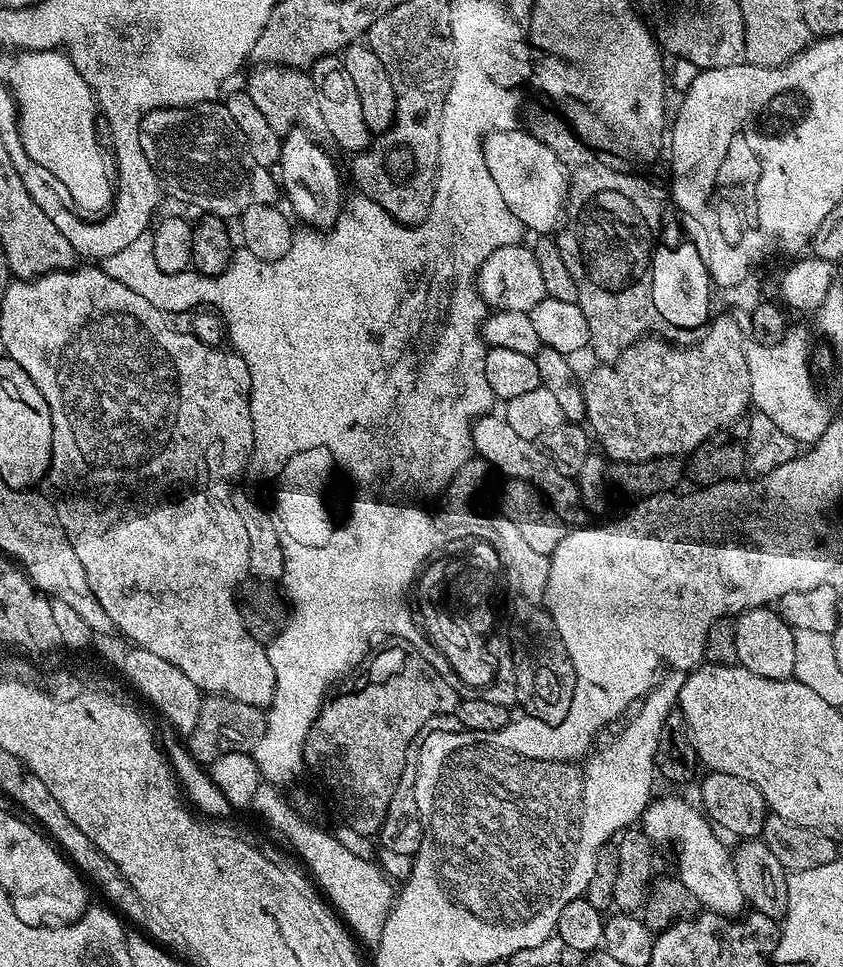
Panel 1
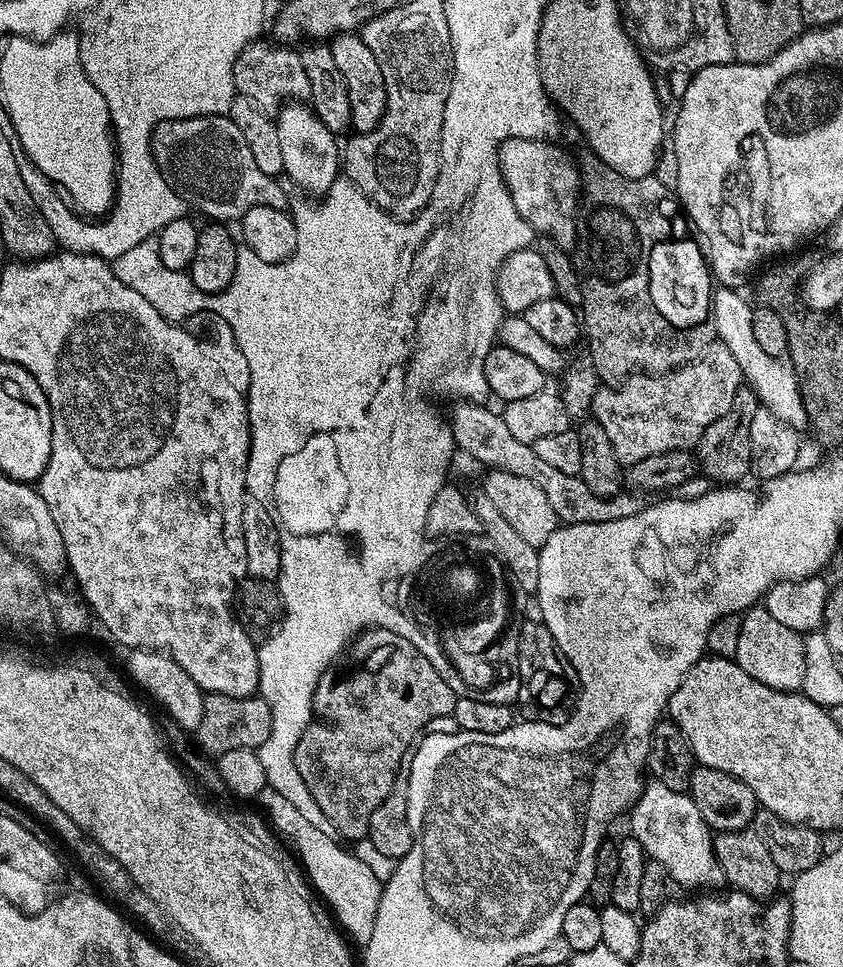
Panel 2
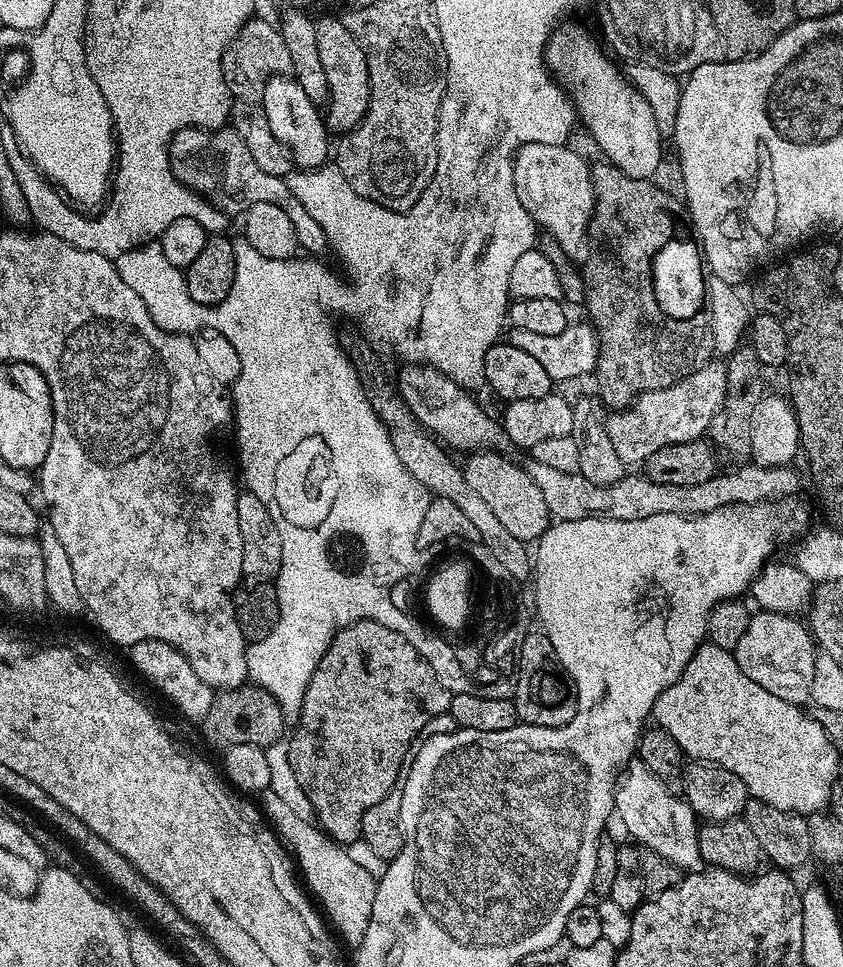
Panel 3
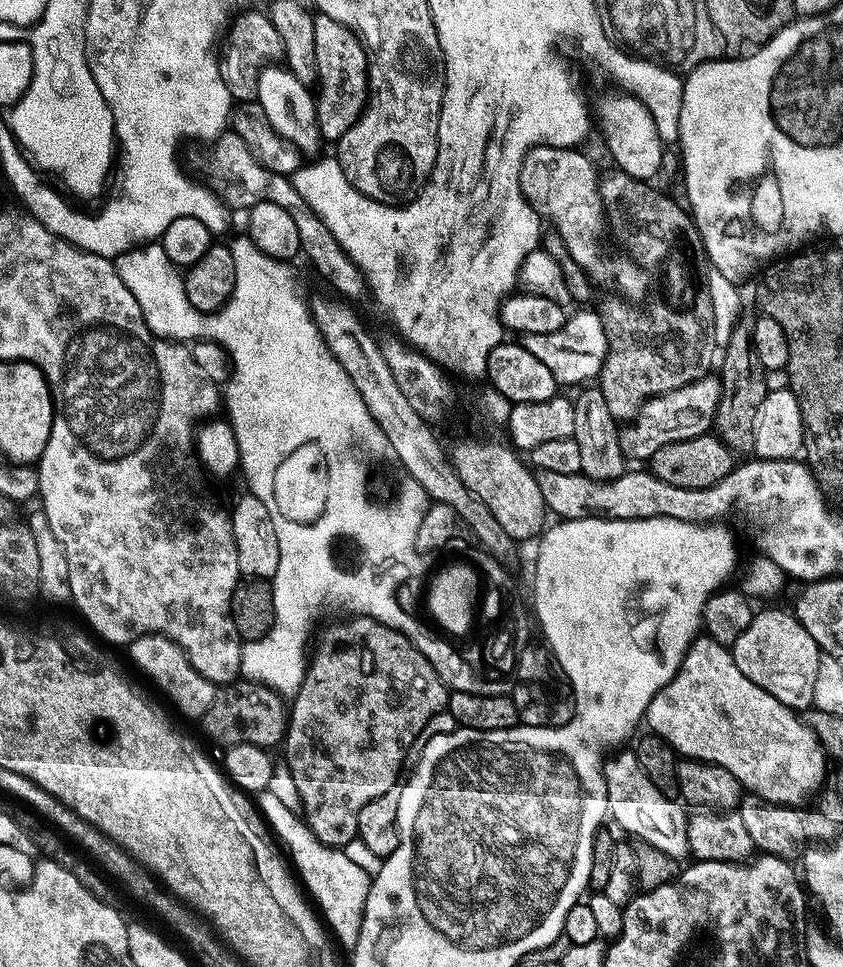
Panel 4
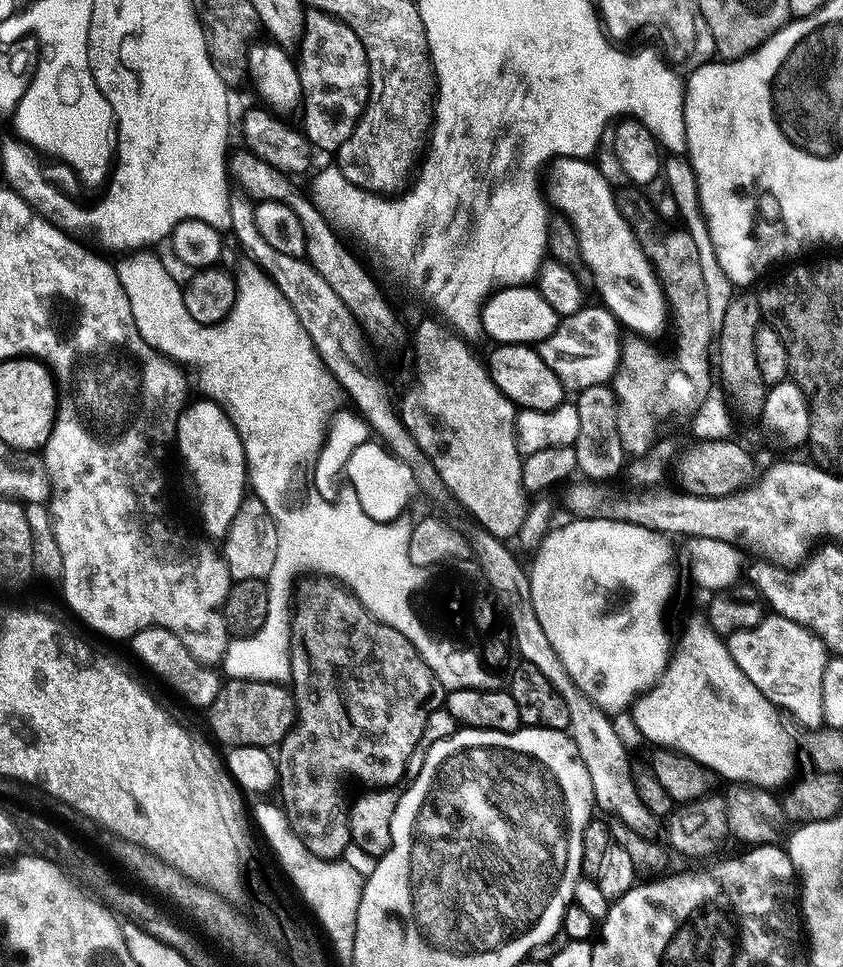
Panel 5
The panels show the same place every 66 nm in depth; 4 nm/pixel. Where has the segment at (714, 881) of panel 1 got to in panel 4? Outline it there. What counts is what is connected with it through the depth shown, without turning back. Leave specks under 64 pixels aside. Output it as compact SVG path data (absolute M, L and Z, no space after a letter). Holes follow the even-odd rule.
M621 749L620 753L603 761L602 770L606 782L606 798L608 799L608 816L616 819L620 828L629 832L629 837L650 842L650 846L658 846L658 850L666 850L666 854L677 858L689 855L686 842L686 812L675 800L668 800L650 782L637 762L635 751Z

